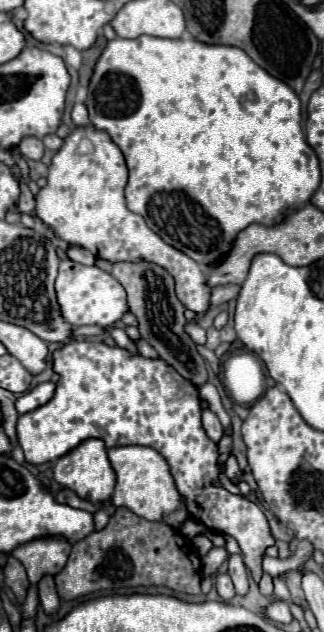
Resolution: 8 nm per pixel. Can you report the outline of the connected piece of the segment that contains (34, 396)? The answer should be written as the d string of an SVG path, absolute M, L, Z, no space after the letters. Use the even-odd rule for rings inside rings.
M48 381L48 383L40 383L38 387L30 389L28 393L20 395L16 399L16 411L22 415L22 413L28 413L28 411L34 411L36 407L48 403L54 395L54 389L56 389L56 383Z

